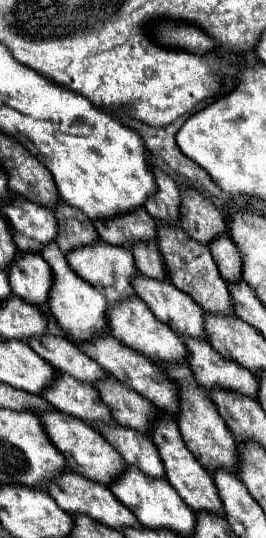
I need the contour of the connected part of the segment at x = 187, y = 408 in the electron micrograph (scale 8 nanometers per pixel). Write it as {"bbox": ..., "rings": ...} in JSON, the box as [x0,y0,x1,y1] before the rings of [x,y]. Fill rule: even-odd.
{"bbox":[161,365,241,475],"rings":[[[161,365],[161,367],[165,367],[167,375],[173,377],[179,383],[181,411],[179,411],[179,417],[177,417],[177,425],[179,425],[179,431],[183,435],[183,441],[185,441],[187,449],[197,457],[197,461],[209,473],[215,473],[215,471],[223,469],[223,471],[229,471],[229,473],[237,475],[239,467],[241,467],[237,443],[231,437],[231,431],[227,429],[225,421],[219,417],[213,401],[209,401],[209,393],[205,389],[199,389],[199,385],[195,385],[195,379],[191,377],[189,367],[187,369],[167,369],[167,365]]]}

